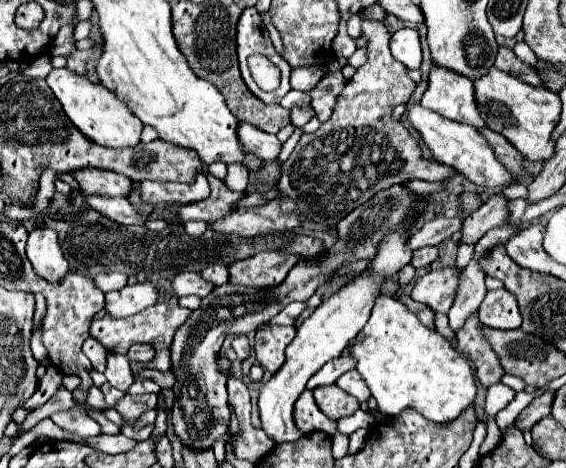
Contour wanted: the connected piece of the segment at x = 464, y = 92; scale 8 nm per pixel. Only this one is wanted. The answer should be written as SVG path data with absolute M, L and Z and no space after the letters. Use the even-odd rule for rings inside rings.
M431 65L427 91L421 97L421 105L441 113L447 119L461 121L473 127L485 127L475 107L471 79L451 69Z

